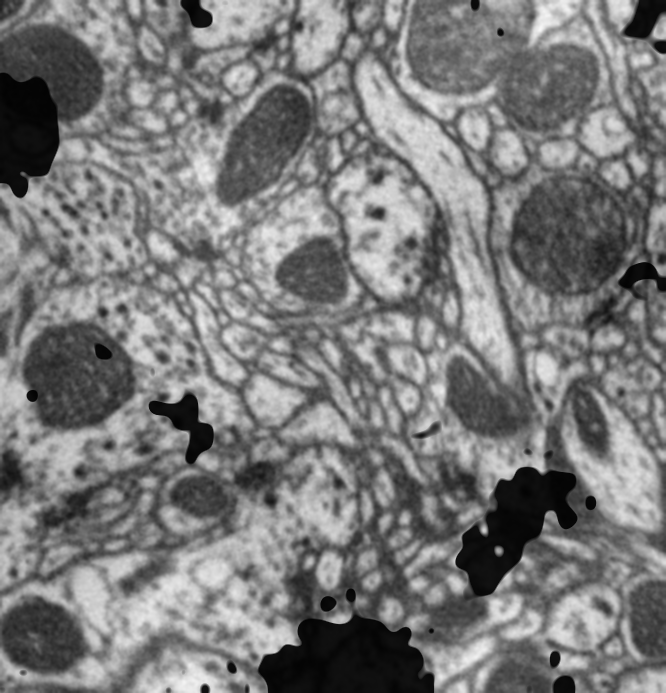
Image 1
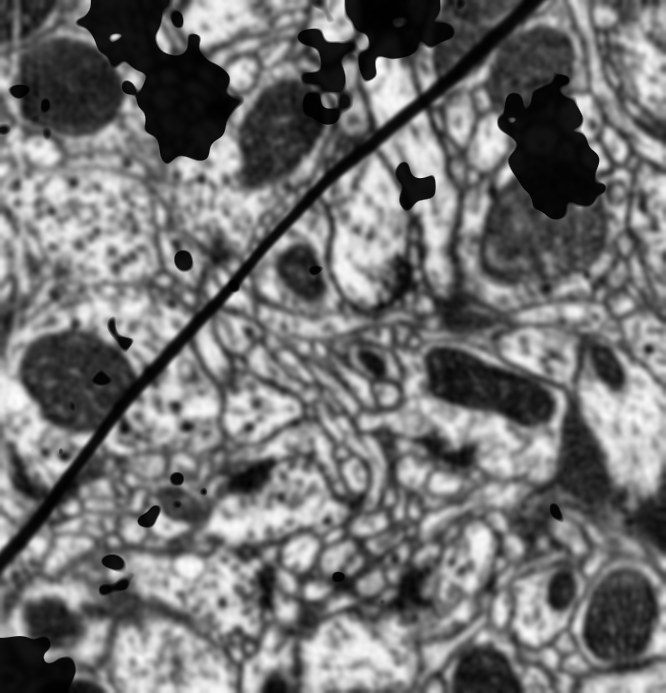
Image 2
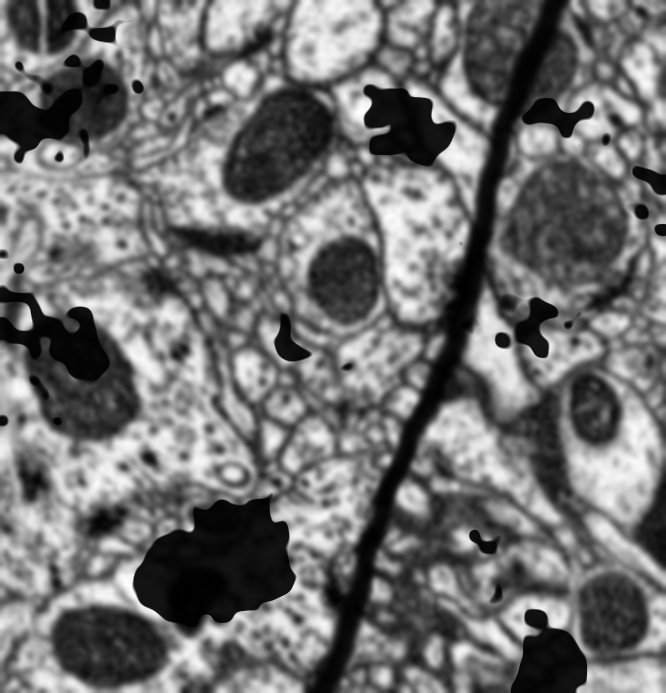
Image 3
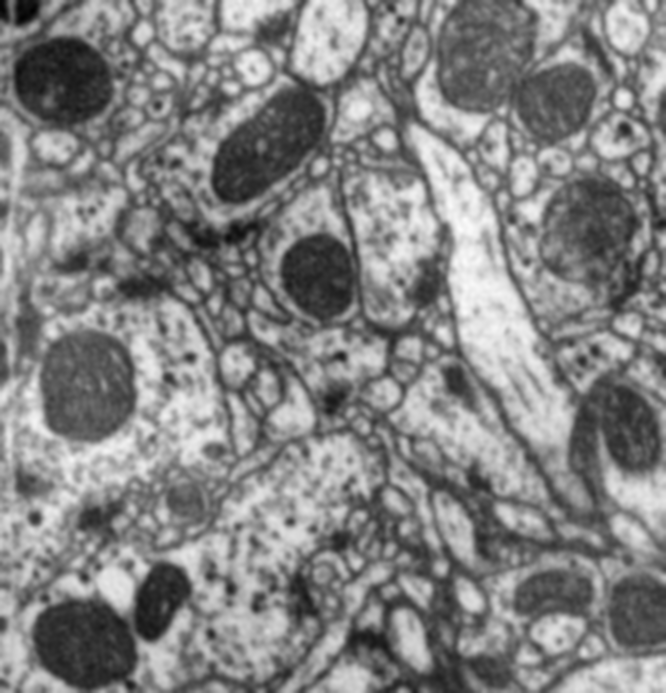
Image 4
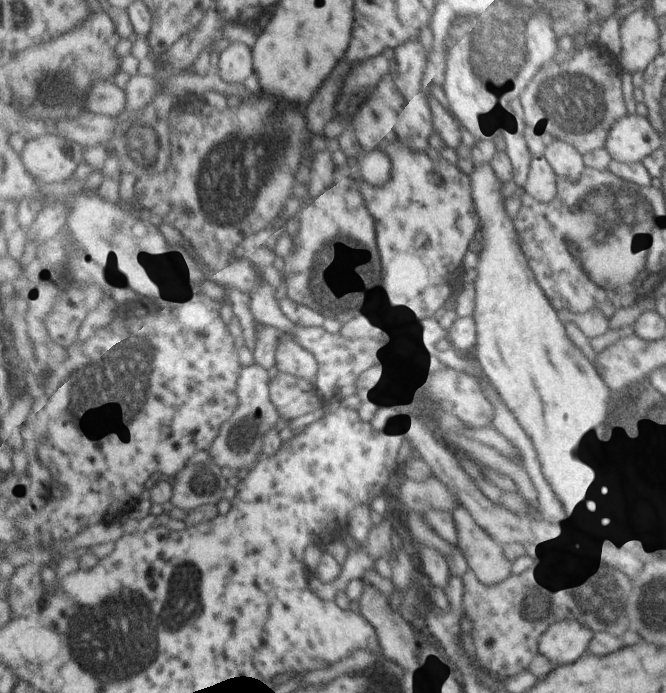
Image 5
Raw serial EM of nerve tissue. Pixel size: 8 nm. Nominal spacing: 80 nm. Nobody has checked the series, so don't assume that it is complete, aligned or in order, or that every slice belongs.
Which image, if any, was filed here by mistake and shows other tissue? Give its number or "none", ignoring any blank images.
none

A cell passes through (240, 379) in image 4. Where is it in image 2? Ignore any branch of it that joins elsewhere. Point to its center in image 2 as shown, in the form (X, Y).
(236, 331)

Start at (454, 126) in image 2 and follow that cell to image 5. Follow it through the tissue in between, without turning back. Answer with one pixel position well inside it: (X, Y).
(518, 150)

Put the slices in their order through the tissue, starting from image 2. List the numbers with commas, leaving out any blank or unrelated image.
2, 1, 3, 4, 5

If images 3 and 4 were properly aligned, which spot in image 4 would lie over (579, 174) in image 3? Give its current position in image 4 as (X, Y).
(590, 185)

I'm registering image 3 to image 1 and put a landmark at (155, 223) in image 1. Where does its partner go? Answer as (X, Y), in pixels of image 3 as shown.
(164, 217)

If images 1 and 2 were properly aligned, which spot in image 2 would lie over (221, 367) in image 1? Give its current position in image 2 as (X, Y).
(213, 373)

